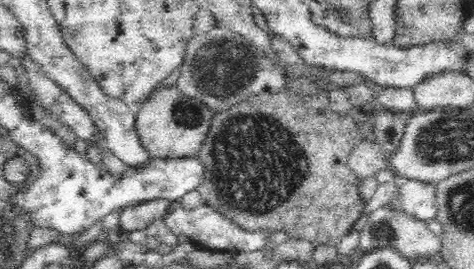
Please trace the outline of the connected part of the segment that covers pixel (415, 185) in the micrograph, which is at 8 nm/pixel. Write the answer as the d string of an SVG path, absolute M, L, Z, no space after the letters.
M408 179L399 187L400 209L421 221L438 215L437 183Z

